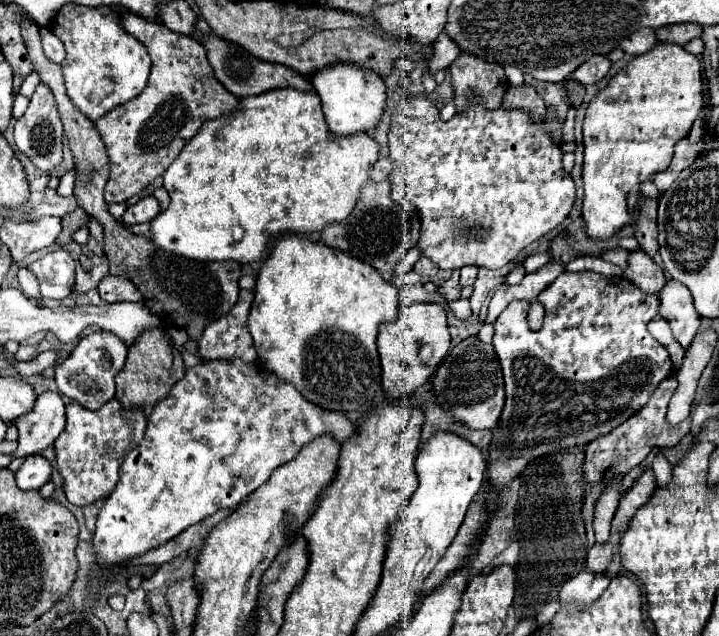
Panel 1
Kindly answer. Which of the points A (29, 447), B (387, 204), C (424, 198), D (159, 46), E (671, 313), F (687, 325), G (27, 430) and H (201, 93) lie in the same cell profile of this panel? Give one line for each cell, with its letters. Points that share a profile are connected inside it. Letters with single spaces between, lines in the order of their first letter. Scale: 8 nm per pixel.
A G
B
C
D H
E F

